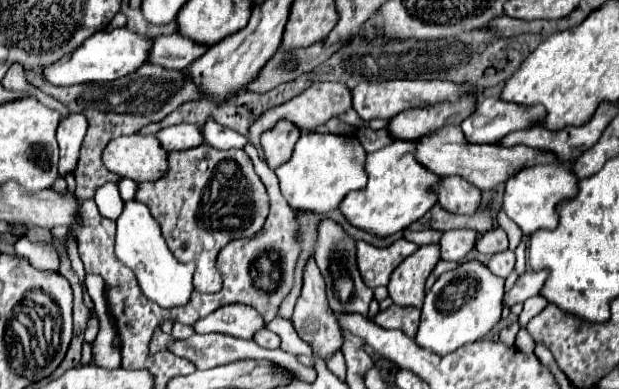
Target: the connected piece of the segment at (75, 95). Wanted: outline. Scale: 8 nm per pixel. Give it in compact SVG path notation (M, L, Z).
M146 63L142 69L132 73L130 77L122 77L118 81L112 81L110 85L74 85L74 87L54 87L46 81L46 77L36 71L26 71L26 81L34 85L36 89L52 95L60 103L64 103L72 113L82 113L88 119L88 133L84 137L78 169L76 169L76 199L92 199L96 189L104 183L118 183L120 177L106 169L102 163L102 151L104 147L122 135L134 135L142 129L142 125L158 123L162 117L170 115L178 105L184 105L188 101L198 101L204 95L200 93L200 87L196 87L190 79L186 79L184 71L164 69L152 63Z

